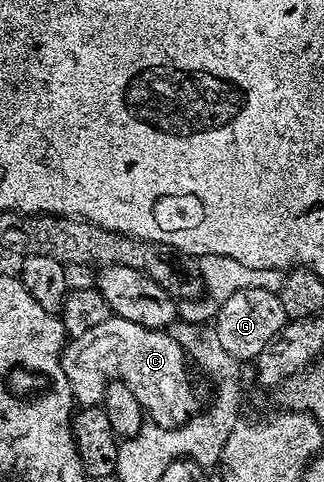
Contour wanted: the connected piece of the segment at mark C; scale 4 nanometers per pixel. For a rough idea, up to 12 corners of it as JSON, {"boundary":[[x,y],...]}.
{"boundary":[[113,316],[60,363],[77,407],[109,382],[166,429],[197,413],[190,359],[167,329]]}

